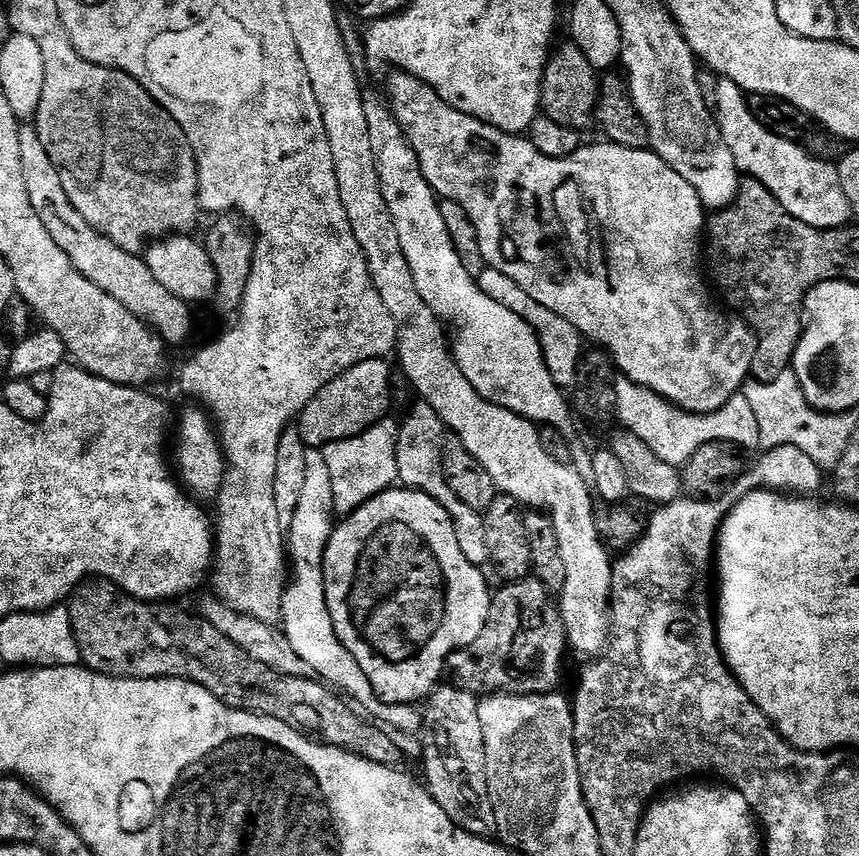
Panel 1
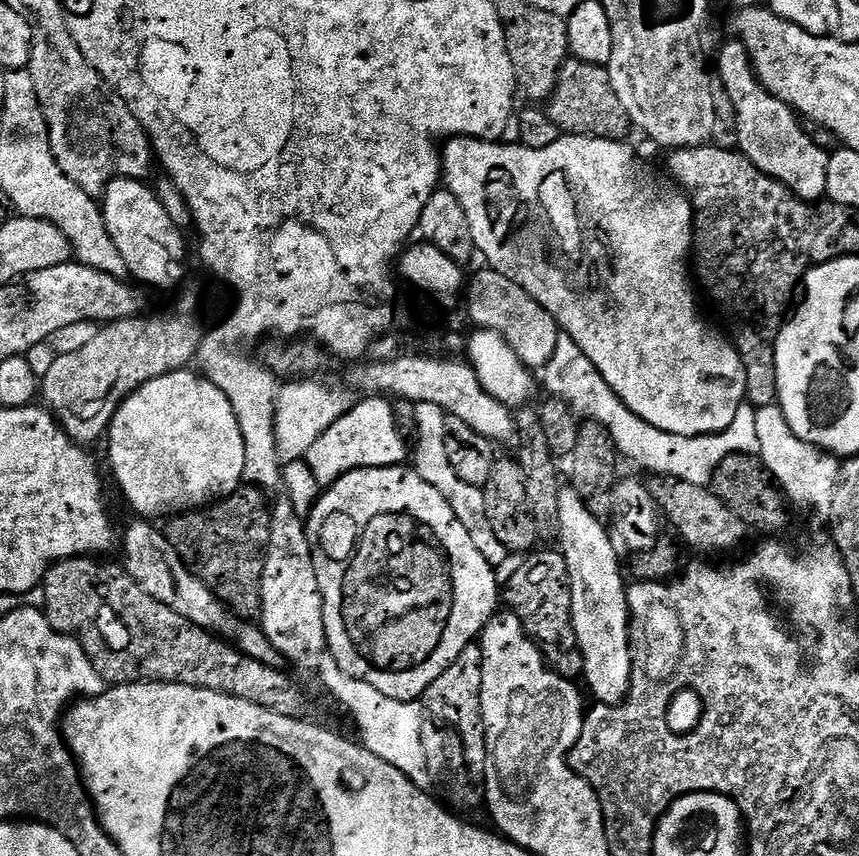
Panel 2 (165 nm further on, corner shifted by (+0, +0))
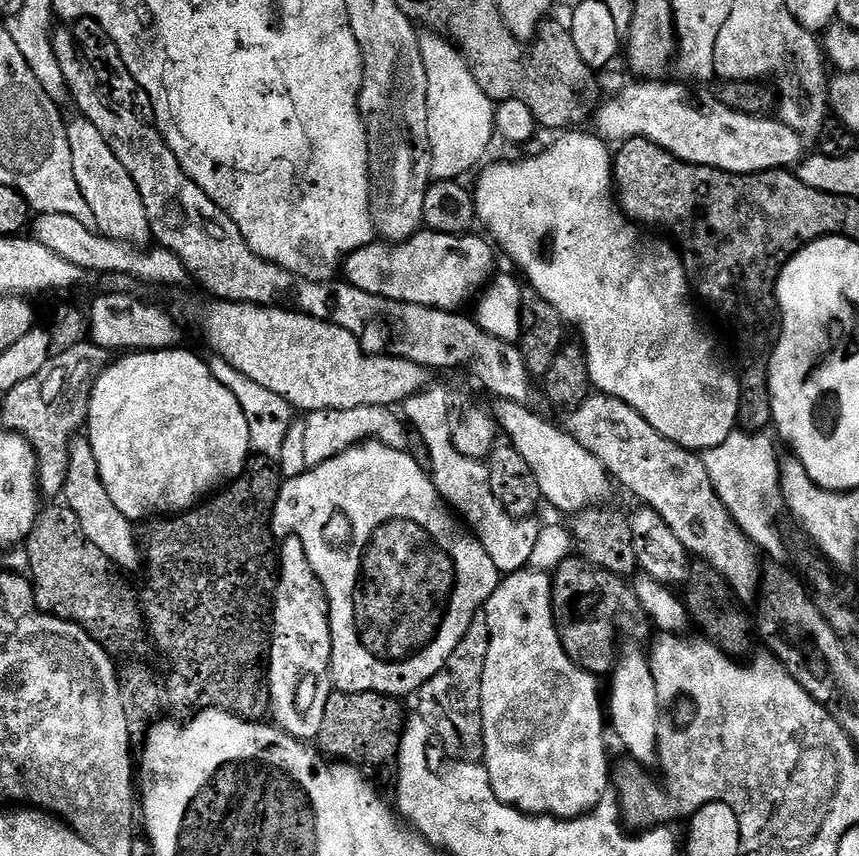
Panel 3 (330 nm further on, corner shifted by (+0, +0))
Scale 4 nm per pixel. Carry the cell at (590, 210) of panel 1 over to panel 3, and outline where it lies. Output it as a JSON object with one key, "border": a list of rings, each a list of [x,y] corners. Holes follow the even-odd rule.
{"border":[[[584,130],[565,131],[561,135],[564,137],[553,148],[548,148],[545,152],[522,161],[521,164],[490,165],[477,178],[476,188],[474,187],[477,221],[481,225],[484,223],[485,230],[483,231],[490,237],[491,243],[499,251],[501,248],[524,271],[523,279],[525,281],[528,279],[532,283],[531,291],[538,293],[546,302],[550,302],[550,306],[554,306],[569,325],[576,324],[581,338],[584,339],[582,351],[588,361],[588,373],[593,385],[603,395],[613,396],[616,400],[621,400],[623,404],[629,404],[639,416],[646,418],[646,422],[650,422],[650,426],[654,426],[654,430],[658,430],[658,434],[674,441],[681,448],[689,450],[717,448],[722,442],[726,442],[728,435],[737,427],[736,415],[740,405],[740,382],[737,373],[733,369],[732,372],[728,369],[728,364],[720,357],[711,334],[700,325],[700,320],[696,317],[696,308],[692,305],[694,296],[690,291],[688,275],[679,251],[667,239],[664,241],[651,240],[648,236],[640,237],[641,229],[624,215],[614,195],[612,174],[614,156],[609,145],[591,131],[588,131],[589,133],[580,131]]]}

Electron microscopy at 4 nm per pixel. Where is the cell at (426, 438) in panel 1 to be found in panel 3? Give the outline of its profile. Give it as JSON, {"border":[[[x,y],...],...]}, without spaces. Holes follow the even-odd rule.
{"border":[[[425,387],[423,392],[409,396],[402,405],[403,419],[416,427],[424,448],[428,451],[427,467],[430,469],[432,485],[438,490],[444,503],[463,523],[476,541],[490,554],[490,562],[502,574],[522,572],[528,568],[530,553],[542,527],[536,518],[515,520],[500,505],[494,490],[490,490],[488,466],[485,461],[466,458],[466,454],[458,454],[454,442],[450,442],[450,422],[448,421],[448,401],[450,392],[444,388]]]}

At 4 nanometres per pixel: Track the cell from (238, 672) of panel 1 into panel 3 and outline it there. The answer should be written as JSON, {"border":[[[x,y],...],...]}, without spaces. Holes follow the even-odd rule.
{"border":[[[67,506],[47,508],[37,515],[26,541],[37,609],[80,625],[109,650],[130,647],[136,640],[136,631],[142,628],[137,593],[124,585],[125,577],[119,571],[106,567],[102,550],[83,536],[75,514]]]}

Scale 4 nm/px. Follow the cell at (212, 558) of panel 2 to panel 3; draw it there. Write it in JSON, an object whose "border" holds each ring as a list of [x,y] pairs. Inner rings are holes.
{"border":[[[253,455],[244,465],[242,475],[236,477],[223,490],[217,491],[211,498],[205,499],[194,508],[186,512],[169,515],[161,519],[152,528],[148,536],[148,548],[143,549],[142,556],[146,561],[144,576],[144,589],[139,589],[138,599],[143,623],[146,632],[152,635],[158,651],[164,655],[168,663],[168,688],[166,684],[166,700],[169,704],[177,704],[180,708],[192,708],[191,710],[203,710],[206,708],[221,708],[235,716],[241,716],[244,720],[260,720],[266,712],[266,699],[262,696],[260,659],[264,653],[264,632],[269,628],[272,620],[273,592],[276,588],[278,560],[274,555],[274,533],[272,531],[272,511],[276,505],[276,499],[280,493],[282,477],[277,465],[269,457]]]}

